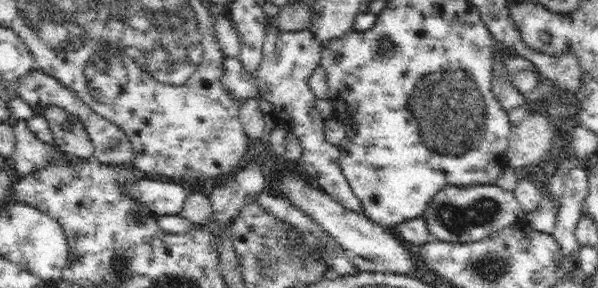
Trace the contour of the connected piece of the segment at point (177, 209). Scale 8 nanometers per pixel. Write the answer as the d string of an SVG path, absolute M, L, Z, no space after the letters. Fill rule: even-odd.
M143 178L125 187L125 193L140 204L145 204L154 215L181 214L187 194L182 184L157 182Z

